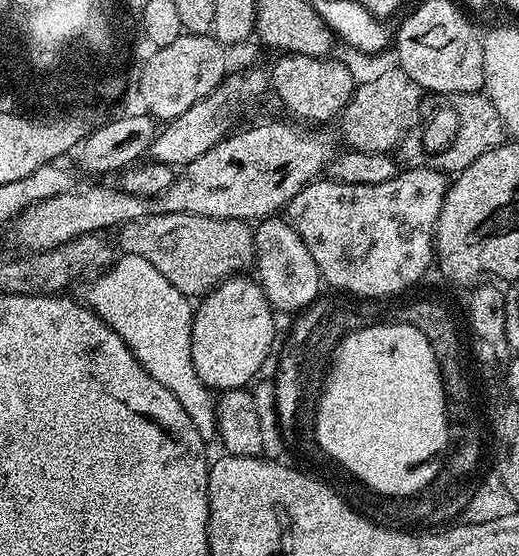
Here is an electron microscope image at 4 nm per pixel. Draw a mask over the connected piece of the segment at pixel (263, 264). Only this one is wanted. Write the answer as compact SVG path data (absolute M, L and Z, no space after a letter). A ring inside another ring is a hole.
M284 217L262 218L256 223L253 231L253 256L257 270L256 281L278 315L296 316L322 297L323 279L319 264L315 264L311 252L307 252L307 244L303 244L299 232L295 232L293 223Z

